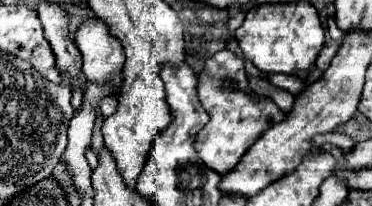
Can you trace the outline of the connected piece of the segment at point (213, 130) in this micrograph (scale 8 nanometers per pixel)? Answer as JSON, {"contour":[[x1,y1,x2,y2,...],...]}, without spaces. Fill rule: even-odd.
{"contour":[[220,51,214,57,210,57,204,65,204,71,200,73,198,79,198,95,200,95,200,103,202,107,208,111,210,121,208,125,198,133,196,137,196,151,200,155,200,159,212,167,214,171,228,173,234,169,234,165,240,161,240,157,252,147,252,143,274,123,280,123,284,119,284,111,268,97,258,97,250,93,248,87,248,75,244,69,244,59,236,53,230,51],[222,81,236,81,238,89,226,89,222,85],[246,103,256,103,262,109,262,117,258,121,240,121,240,109]]}

